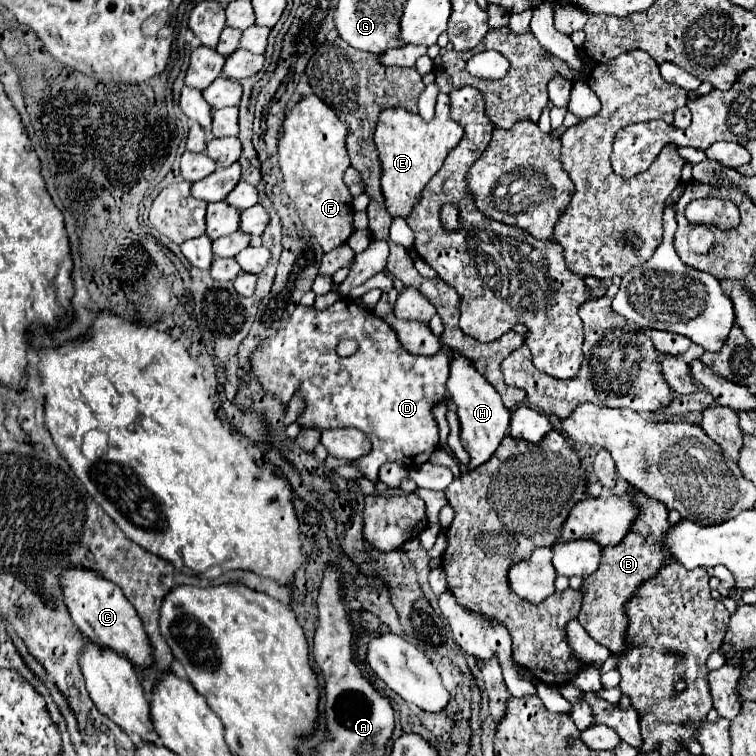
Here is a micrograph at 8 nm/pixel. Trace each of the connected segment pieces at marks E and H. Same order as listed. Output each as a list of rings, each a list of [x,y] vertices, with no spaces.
[[[443,92],[439,94],[439,102],[435,106],[435,116],[431,122],[425,122],[419,114],[411,114],[405,108],[387,108],[381,112],[379,122],[377,122],[377,132],[375,132],[375,146],[377,146],[379,162],[381,162],[381,192],[385,196],[387,212],[393,218],[397,218],[397,216],[409,218],[415,204],[421,200],[421,190],[443,166],[443,160],[459,144],[461,136],[463,136],[463,128],[455,120],[449,118],[449,96]]]
[[[451,352],[451,374],[447,380],[447,392],[451,402],[455,402],[457,406],[457,416],[461,424],[461,444],[471,454],[469,468],[473,470],[493,456],[499,442],[507,434],[511,414],[503,406],[497,390],[489,382],[485,382],[485,378],[477,372],[473,362],[469,362],[469,358],[455,352]]]

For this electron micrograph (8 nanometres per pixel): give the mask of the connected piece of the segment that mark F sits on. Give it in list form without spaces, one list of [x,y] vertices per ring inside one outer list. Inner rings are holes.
[[[315,94],[303,96],[287,112],[283,120],[283,134],[279,138],[277,156],[283,172],[283,188],[295,202],[303,226],[325,252],[341,246],[353,232],[353,196],[343,184],[343,172],[349,168],[345,138],[345,124]]]

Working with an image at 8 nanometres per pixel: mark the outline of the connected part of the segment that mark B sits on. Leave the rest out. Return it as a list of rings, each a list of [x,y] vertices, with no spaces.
[[[629,486],[629,488],[633,498],[637,500],[637,518],[633,520],[627,536],[619,544],[603,547],[601,564],[597,572],[593,572],[583,582],[583,590],[585,590],[583,606],[577,616],[581,626],[587,630],[587,634],[593,640],[597,640],[601,646],[609,648],[613,654],[625,648],[623,638],[625,638],[627,618],[625,618],[623,604],[631,598],[633,590],[641,582],[645,582],[645,578],[651,578],[653,574],[657,574],[661,566],[671,562],[671,558],[665,558],[665,552],[661,550],[661,538],[663,538],[665,526],[669,526],[667,506],[657,498],[643,494],[635,486]]]

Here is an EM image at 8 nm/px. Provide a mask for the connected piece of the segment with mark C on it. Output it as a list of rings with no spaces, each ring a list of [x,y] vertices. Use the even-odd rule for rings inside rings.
[[[65,566],[65,570],[59,576],[59,584],[65,596],[65,606],[75,622],[75,626],[85,634],[95,638],[93,642],[111,646],[113,650],[125,654],[135,666],[149,666],[151,664],[151,644],[143,630],[143,624],[135,612],[135,608],[129,604],[125,594],[119,586],[115,586],[111,580],[103,578],[91,568],[85,566]]]

